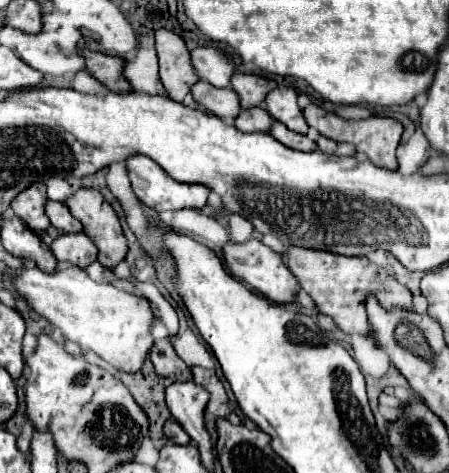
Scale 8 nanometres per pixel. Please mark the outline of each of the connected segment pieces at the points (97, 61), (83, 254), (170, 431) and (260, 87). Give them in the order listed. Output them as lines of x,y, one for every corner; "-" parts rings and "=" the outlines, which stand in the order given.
78,48
78,56
84,58
86,72
90,72
90,76
96,78
110,92
128,92
130,90
126,78
122,76
122,68
124,68
122,58
108,56
104,52
94,52
88,48
=
62,234
50,244
50,250
58,262
70,262
78,268
88,268
98,254
86,234
=
168,420
168,422
166,422
164,434
166,434
172,442
176,442
176,444
188,444
188,442
190,442
190,436
182,430
182,426
178,426
176,420
=
236,72
232,76
230,84
232,84
232,90
240,96
240,106
242,108
258,106
260,102
264,102
266,94
276,88
276,82
272,82
272,80
264,78
264,76
240,74
240,72

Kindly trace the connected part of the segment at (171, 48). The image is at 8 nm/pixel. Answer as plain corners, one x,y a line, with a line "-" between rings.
166,28
156,30
156,50
160,60
160,78
168,96
182,102
192,84
198,82
198,76
190,64
190,52
184,40

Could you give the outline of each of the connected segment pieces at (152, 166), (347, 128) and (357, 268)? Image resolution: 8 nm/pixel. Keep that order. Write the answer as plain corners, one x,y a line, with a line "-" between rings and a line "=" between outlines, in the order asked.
130,156
126,160
126,168
128,168
128,178
132,182
132,188
136,192
136,196
150,208
164,212
164,210
182,210
182,208
202,208
208,200
210,190
202,184
182,184
176,182
174,178
170,178
154,160
150,160
148,156
=
310,104
310,106
304,108
304,118
306,118
308,126
316,128
322,136
332,138
336,142
352,142
356,146
356,152
366,154
376,166
382,166
382,168
388,168
388,170
396,170
398,168
398,162
396,162
396,156
394,156
396,146
398,146
400,136
402,136
402,124
398,120
384,118
384,116
372,116
368,120
348,122
348,120
336,118
334,114
322,112
322,108
316,106
316,104
=
288,246
286,252
286,266
296,276
300,286
308,292
308,296
314,300
316,308
322,314
328,314
334,318
338,328
346,334
370,334
370,324
366,320
364,310
364,296
374,294
382,306
404,306
412,308
412,294
408,288
398,284
394,276
386,274
386,270
374,262
370,262
366,256
340,256
324,250
308,250
298,246

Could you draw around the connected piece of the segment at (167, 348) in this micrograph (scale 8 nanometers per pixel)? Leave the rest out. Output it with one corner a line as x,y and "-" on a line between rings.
168,338
154,342
154,346
150,350
150,360
152,360
156,372
164,378
170,378
174,382
192,380
190,366
176,354
176,350

